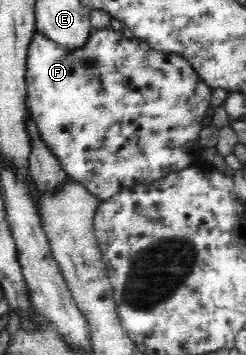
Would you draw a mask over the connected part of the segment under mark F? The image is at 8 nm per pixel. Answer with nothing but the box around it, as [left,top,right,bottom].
[26,27,212,201]

